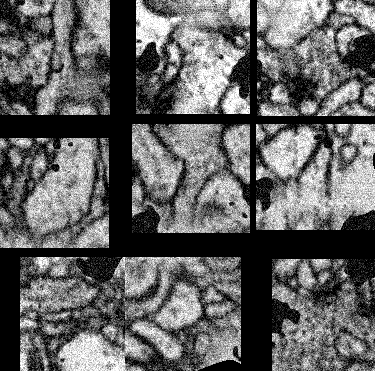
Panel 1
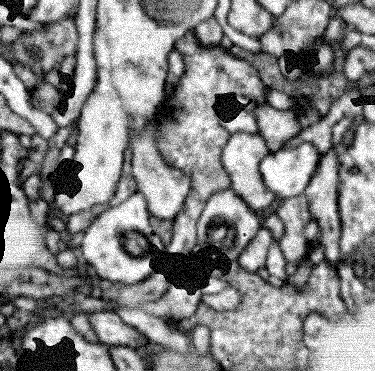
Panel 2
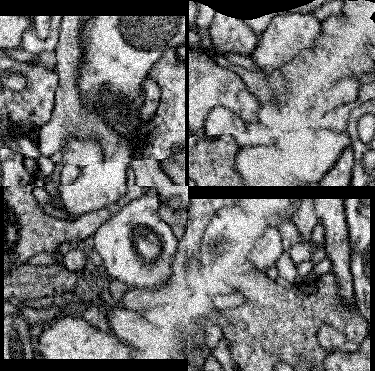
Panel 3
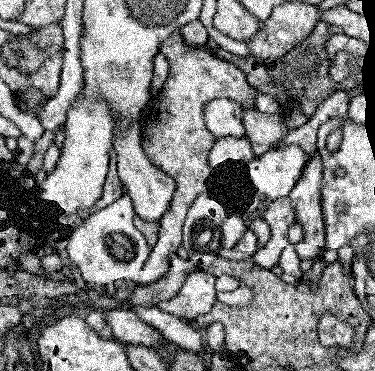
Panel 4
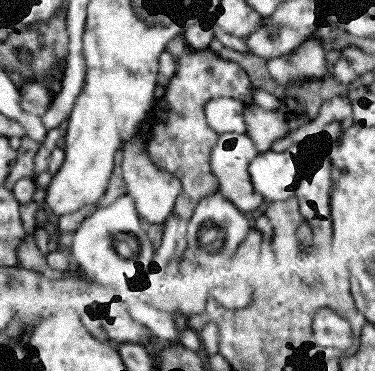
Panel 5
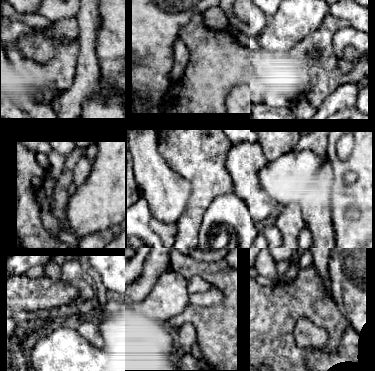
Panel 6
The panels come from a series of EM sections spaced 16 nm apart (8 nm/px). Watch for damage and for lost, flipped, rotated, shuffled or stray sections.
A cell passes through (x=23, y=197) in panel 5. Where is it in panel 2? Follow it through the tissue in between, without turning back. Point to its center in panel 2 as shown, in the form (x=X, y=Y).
(x=33, y=186)

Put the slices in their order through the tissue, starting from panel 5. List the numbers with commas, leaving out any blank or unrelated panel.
5, 2, 4, 6, 1, 3

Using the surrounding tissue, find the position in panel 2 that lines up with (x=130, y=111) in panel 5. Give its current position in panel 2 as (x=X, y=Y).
(x=140, y=109)

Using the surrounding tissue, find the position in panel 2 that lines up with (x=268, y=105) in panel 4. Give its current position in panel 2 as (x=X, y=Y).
(x=282, y=102)

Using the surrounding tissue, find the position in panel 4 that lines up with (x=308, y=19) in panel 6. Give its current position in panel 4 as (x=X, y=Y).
(x=301, y=27)

